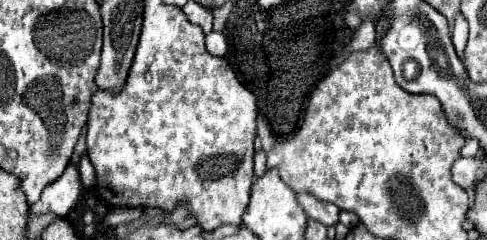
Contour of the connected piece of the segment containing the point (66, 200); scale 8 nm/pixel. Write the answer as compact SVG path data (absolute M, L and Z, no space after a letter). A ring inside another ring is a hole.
M70 162L64 174L42 192L40 200L34 206L30 206L30 214L52 212L56 216L66 216L76 206L82 190L84 190L84 184L82 184L78 166Z

